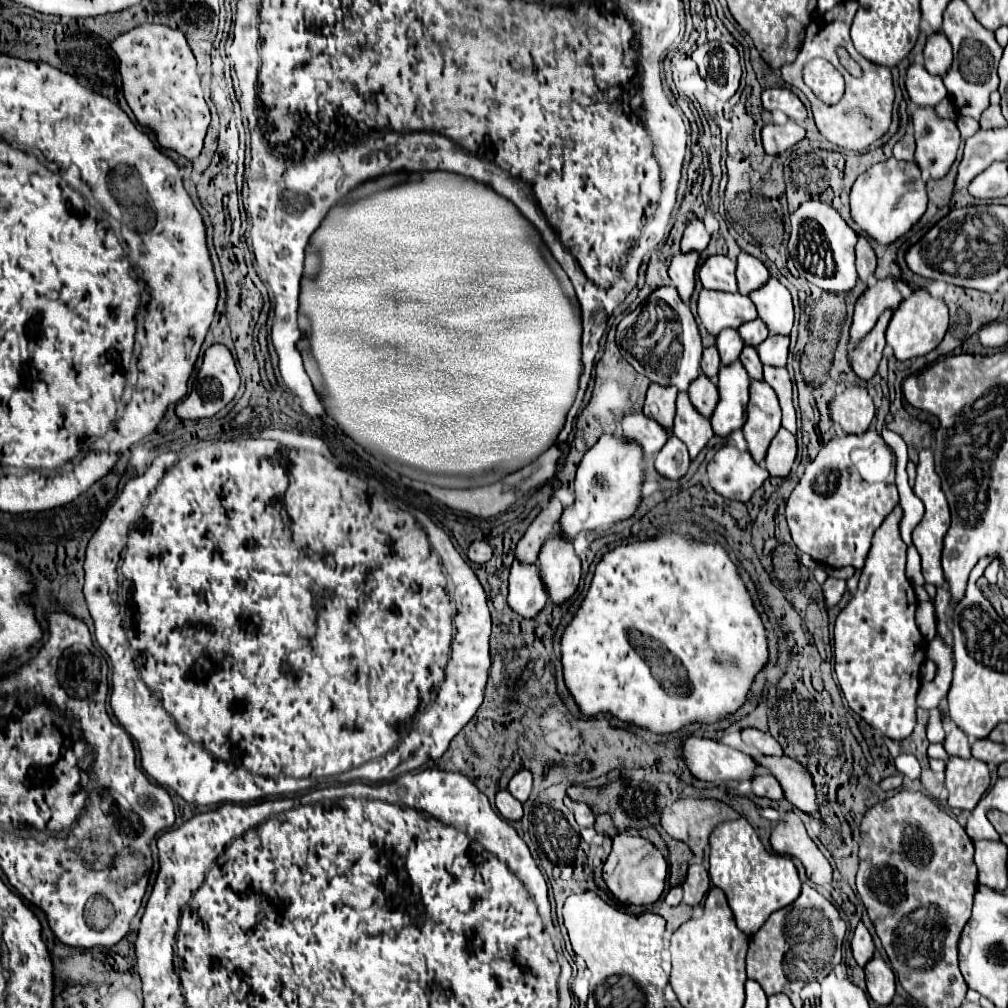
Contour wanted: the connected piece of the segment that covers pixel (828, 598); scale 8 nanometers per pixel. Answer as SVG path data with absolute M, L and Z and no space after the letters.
M827 577L827 581L821 585L823 589L823 603L825 603L825 609L833 609L839 605L845 589L847 589L847 583L843 579L833 579L833 577Z

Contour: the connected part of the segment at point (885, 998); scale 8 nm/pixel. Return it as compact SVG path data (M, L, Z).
M879 953L865 965L865 977L871 999L881 1007L889 1005L895 997L895 975Z

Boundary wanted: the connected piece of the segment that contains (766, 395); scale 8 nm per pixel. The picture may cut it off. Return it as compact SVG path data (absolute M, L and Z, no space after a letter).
M751 381L749 419L743 425L749 453L757 463L765 459L767 447L781 427L781 407L773 387L767 381Z

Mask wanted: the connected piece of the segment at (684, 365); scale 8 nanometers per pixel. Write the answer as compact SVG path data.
M673 285L657 287L641 305L641 311L629 313L619 323L617 347L637 373L659 385L675 385L679 391L687 391L689 383L699 375L703 351L701 333L689 305L679 299L679 293Z

